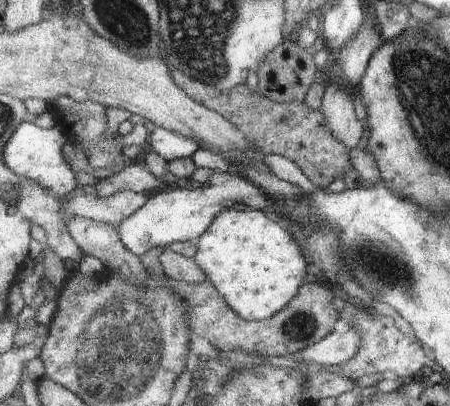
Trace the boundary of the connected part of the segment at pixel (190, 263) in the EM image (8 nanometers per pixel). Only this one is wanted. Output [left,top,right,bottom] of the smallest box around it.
[161,250,210,284]

